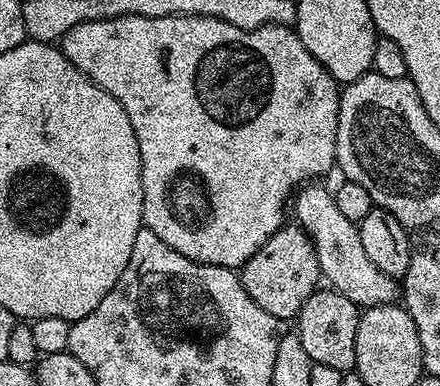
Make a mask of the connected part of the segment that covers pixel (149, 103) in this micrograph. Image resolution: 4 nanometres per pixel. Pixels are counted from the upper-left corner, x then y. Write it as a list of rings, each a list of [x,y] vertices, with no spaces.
[[[119,16],[109,20],[82,22],[70,30],[66,30],[66,34],[61,36],[58,41],[58,47],[64,53],[65,58],[83,76],[90,77],[98,86],[102,86],[102,90],[106,90],[114,98],[118,98],[118,102],[126,110],[126,114],[130,118],[130,126],[134,126],[134,134],[138,138],[138,146],[140,147],[142,186],[144,187],[143,227],[154,230],[154,234],[158,234],[158,238],[162,238],[162,242],[166,242],[166,246],[178,250],[178,254],[190,258],[194,262],[239,270],[250,258],[250,254],[254,254],[254,250],[258,250],[262,246],[262,242],[266,242],[266,238],[270,238],[277,230],[284,227],[286,223],[284,207],[287,204],[289,207],[297,189],[320,178],[316,176],[326,175],[336,164],[336,135],[338,134],[338,110],[340,109],[341,89],[338,87],[336,79],[322,66],[322,62],[318,62],[318,58],[314,58],[314,54],[310,54],[310,50],[306,50],[306,46],[302,46],[302,38],[298,38],[295,27],[286,24],[263,24],[260,28],[239,28],[238,26],[230,26],[230,22],[220,20],[217,16]]]

